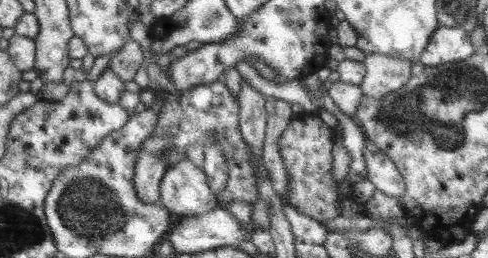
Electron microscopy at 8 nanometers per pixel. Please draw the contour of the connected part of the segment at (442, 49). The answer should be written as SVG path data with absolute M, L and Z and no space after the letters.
M438 24L430 40L418 57L419 63L427 67L464 60L472 54L469 36L462 28L446 28Z

